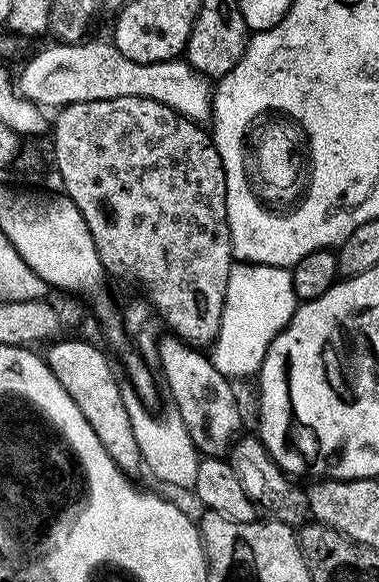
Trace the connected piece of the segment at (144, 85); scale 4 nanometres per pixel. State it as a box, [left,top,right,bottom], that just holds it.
[17,41,212,124]

